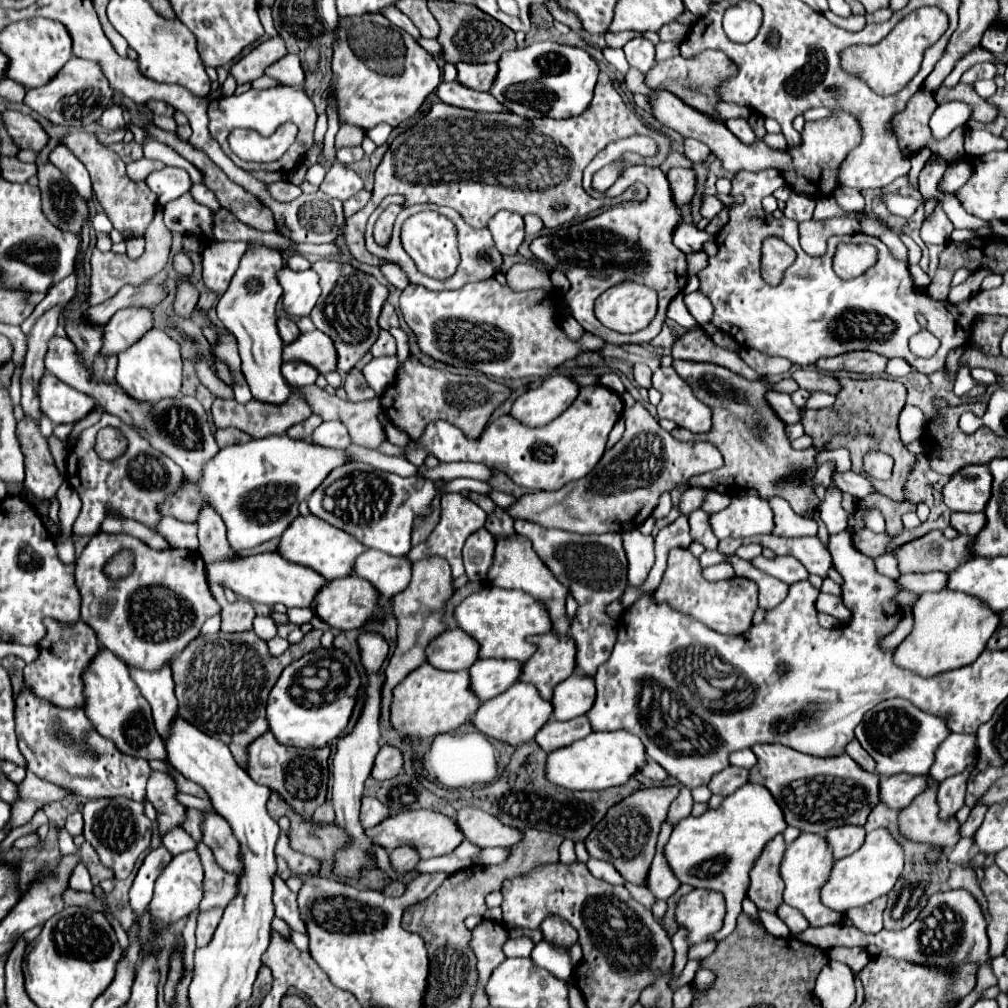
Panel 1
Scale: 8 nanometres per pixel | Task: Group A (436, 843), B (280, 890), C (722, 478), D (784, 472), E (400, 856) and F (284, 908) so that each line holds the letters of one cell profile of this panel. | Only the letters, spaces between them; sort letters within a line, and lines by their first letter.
A
B F
C D
E

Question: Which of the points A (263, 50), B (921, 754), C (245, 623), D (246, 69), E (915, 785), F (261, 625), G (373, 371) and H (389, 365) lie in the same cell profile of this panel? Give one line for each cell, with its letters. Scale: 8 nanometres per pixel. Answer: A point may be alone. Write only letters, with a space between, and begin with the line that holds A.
A D
B
C
E
F
G H

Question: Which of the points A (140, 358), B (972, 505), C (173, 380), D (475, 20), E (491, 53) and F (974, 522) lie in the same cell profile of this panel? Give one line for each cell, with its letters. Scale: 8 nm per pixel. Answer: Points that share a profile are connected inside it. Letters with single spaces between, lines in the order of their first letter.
A C
B
D E
F

